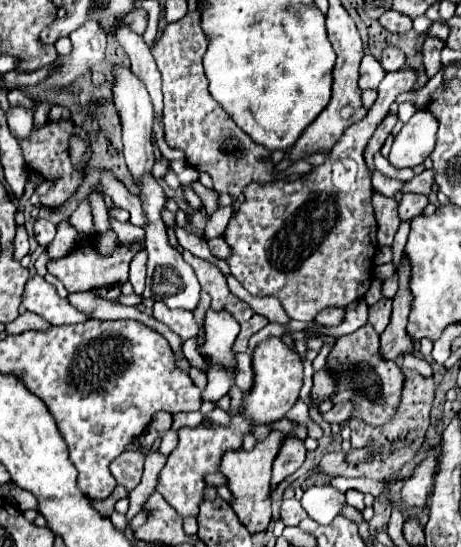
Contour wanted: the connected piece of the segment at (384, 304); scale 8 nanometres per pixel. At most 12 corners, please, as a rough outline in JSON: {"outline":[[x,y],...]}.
{"outline":[[381,298],[369,306],[369,322],[377,334],[387,328],[391,300]]}

